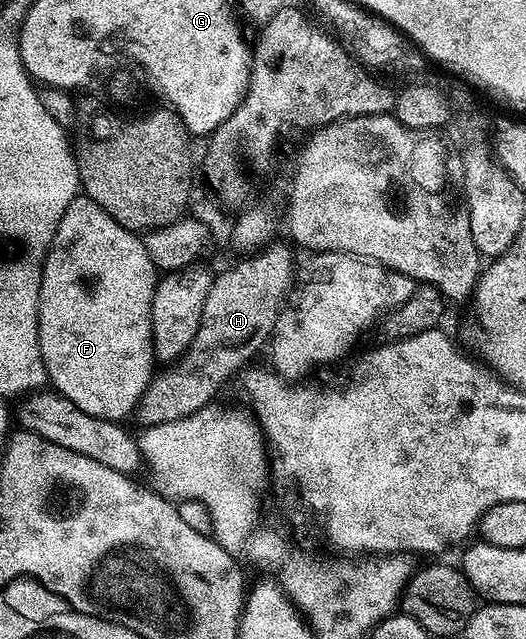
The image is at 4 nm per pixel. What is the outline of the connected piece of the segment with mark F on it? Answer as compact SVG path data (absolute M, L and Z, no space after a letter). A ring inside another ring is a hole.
M80 196L71 201L69 208L65 208L65 216L61 216L61 224L57 224L57 232L45 256L39 293L39 343L50 385L61 397L77 404L81 412L89 412L89 416L104 418L110 422L122 423L123 417L134 406L136 409L142 403L143 394L147 391L147 386L157 370L157 359L151 339L151 305L156 281L157 271L147 251L147 243L136 231L127 230L121 224L117 224L117 220L113 220L113 216L109 216L109 212L105 212L105 208L101 208L101 204L97 204L92 198Z

